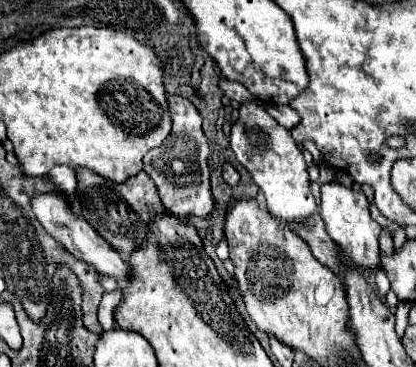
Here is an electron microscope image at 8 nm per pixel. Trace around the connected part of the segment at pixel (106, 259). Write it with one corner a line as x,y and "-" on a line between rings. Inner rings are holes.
40,194
40,196
34,196
32,198
32,210
36,214
36,218
40,220
40,224
54,236
58,238
66,250
70,250
78,260
84,260
88,264
92,264
98,274
102,276
112,276
116,278
118,282
120,280
128,280
130,278
130,264
82,218
78,216
70,206
68,202
62,198
62,196
56,196
56,194

